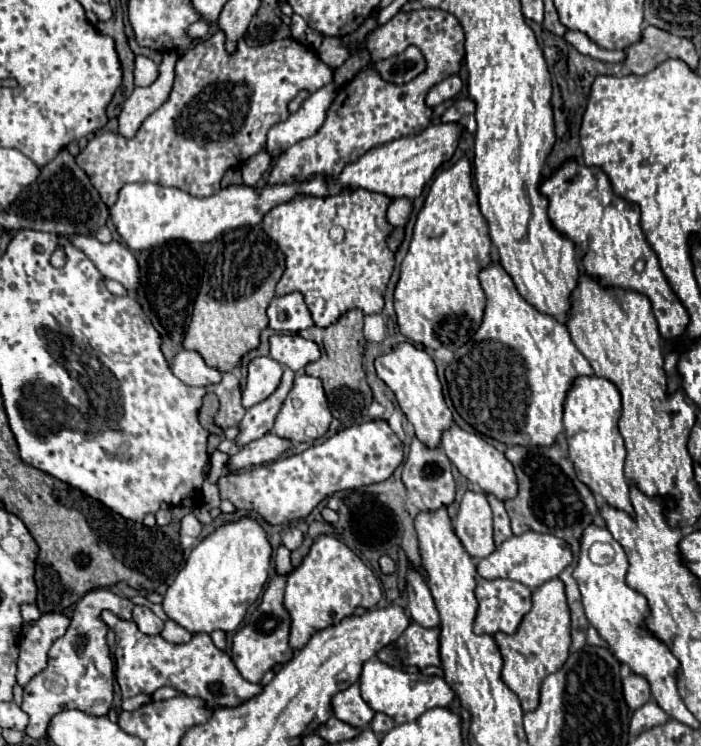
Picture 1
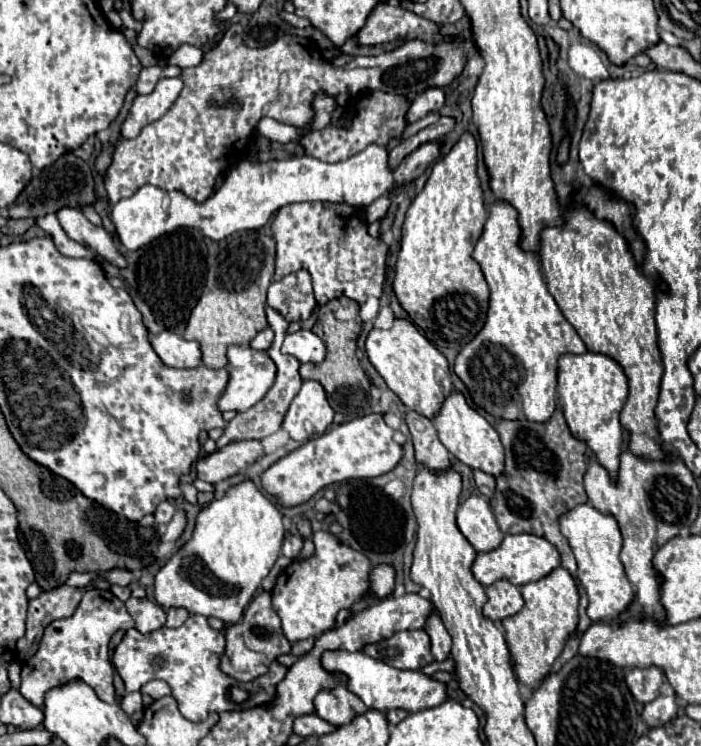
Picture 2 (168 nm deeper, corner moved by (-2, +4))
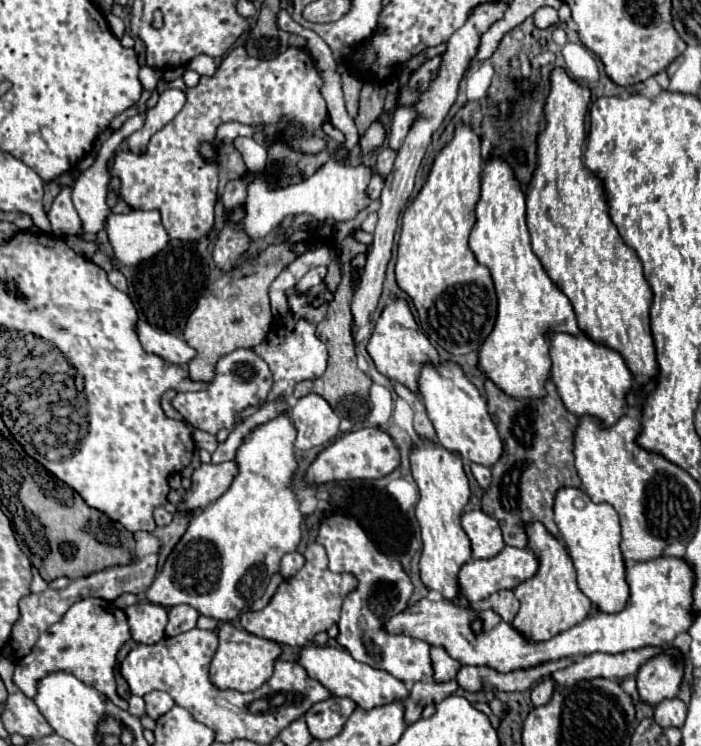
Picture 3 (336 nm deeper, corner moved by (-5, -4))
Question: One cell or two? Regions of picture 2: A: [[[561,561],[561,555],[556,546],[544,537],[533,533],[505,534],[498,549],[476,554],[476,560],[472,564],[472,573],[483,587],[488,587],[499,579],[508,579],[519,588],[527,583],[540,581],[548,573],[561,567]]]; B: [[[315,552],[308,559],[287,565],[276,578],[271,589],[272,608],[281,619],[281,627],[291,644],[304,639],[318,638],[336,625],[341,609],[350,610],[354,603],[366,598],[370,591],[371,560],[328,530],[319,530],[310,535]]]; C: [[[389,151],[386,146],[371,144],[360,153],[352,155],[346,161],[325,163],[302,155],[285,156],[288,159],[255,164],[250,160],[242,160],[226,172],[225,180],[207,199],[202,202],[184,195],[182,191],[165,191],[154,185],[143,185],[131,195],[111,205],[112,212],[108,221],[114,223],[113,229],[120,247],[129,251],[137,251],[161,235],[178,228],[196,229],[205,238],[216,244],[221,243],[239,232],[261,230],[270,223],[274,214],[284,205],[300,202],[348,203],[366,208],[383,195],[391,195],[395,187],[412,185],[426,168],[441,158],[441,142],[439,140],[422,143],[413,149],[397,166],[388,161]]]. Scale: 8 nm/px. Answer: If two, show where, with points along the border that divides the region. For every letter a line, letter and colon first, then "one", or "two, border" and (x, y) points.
A: one
B: one
C: one

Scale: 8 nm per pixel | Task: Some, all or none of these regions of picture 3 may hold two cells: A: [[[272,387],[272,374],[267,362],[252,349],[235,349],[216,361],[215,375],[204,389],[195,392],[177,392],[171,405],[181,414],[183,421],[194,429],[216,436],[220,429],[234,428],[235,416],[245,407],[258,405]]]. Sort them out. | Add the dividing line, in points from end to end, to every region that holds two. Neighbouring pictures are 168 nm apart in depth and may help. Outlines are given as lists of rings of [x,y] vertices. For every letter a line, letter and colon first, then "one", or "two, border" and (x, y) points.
A: one

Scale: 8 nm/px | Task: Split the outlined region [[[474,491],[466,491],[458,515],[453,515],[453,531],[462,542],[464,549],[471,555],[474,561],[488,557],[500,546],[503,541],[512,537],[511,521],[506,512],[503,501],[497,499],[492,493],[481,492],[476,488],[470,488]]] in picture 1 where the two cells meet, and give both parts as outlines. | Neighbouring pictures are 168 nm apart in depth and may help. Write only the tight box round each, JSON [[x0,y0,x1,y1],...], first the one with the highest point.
[[453,488,497,561],[484,492,512,546]]

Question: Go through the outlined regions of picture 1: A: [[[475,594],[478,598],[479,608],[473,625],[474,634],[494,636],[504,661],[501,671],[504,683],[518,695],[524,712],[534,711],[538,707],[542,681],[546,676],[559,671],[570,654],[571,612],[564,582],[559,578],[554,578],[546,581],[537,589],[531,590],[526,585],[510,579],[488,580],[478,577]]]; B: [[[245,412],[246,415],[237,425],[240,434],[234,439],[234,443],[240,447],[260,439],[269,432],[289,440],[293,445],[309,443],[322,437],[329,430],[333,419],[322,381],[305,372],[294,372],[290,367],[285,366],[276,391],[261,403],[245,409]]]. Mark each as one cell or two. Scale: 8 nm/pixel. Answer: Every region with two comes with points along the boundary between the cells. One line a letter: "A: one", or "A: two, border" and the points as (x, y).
A: two, border (532, 590), (531, 605), (515, 630), (509, 634), (499, 631), (493, 635)
B: two, border (297, 372), (293, 385), (277, 412), (270, 429), (271, 431)

